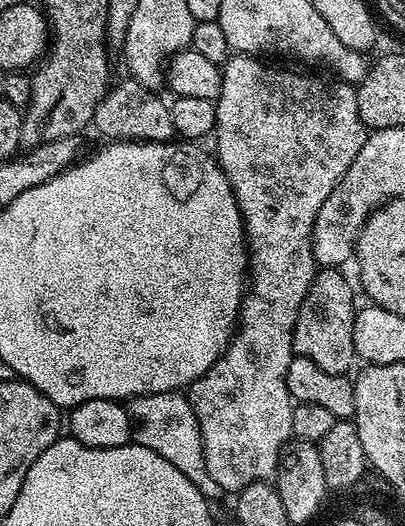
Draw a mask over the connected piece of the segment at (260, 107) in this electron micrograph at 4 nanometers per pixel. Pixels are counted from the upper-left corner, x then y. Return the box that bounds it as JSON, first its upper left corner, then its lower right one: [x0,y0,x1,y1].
[187,54,367,494]

